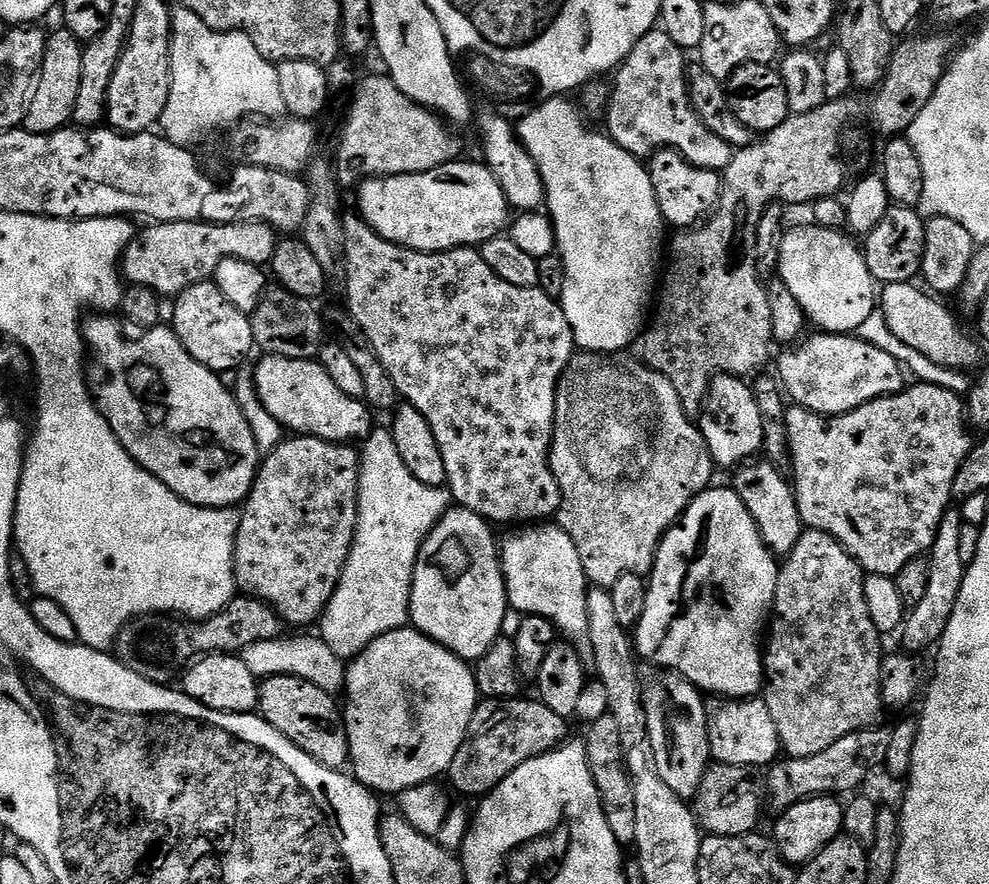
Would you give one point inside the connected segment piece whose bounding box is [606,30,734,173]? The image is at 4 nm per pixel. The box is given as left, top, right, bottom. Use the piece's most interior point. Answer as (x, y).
(649, 109)

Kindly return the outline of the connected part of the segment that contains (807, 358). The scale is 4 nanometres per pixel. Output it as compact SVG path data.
M823 330L801 339L795 346L789 347L780 356L780 372L778 380L793 405L817 412L819 416L841 416L847 412L858 410L866 402L876 400L880 396L893 396L903 392L906 387L905 369L886 350L878 350L878 346L868 344L856 334L837 334Z

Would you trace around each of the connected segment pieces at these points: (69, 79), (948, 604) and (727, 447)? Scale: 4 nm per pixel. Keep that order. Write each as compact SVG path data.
M67 30L59 31L53 31L46 42L46 58L42 62L38 90L23 123L23 127L34 134L58 132L65 127L72 120L74 102L78 102L78 86L82 86L82 42Z
M949 510L938 526L938 534L932 543L931 552L927 553L928 569L930 570L929 589L926 598L918 602L907 613L902 625L902 637L909 653L924 654L927 648L935 649L940 639L946 634L946 626L950 626L950 614L954 614L954 606L958 602L958 593L962 591L962 582L966 566L962 562L961 539L964 519L956 510Z
M716 376L708 384L706 410L698 416L698 427L712 455L713 465L735 470L761 455L764 447L762 414L752 393L752 384L739 376Z

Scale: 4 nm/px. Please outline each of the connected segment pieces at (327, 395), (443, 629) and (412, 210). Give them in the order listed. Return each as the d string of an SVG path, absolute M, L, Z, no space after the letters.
M264 356L261 361L261 364L254 368L256 393L262 406L266 406L266 410L270 410L270 414L289 433L298 436L313 436L319 440L329 440L335 444L347 444L349 442L363 442L373 432L373 409L359 396L342 394L342 390L338 390L338 386L334 386L330 374L326 374L326 370L316 360Z
M459 506L449 508L424 539L412 579L411 627L469 662L480 660L482 654L490 650L492 643L501 639L502 618L506 618L510 610L508 591L504 585L504 569L498 555L498 540L496 544L496 536L492 531L493 525L484 517Z
M467 158L429 172L369 178L359 185L358 191L358 212L364 221L382 238L419 252L479 246L501 235L510 220L508 200L494 174L483 163L471 164Z

